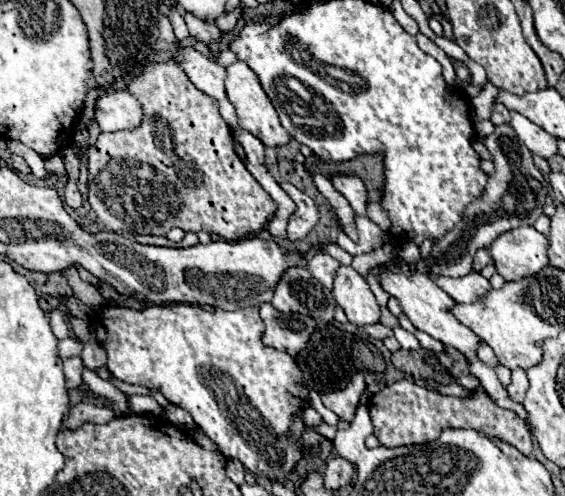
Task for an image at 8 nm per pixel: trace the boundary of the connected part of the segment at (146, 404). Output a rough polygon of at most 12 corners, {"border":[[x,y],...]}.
{"border":[[128,396],[136,414],[164,418],[162,406],[150,396]]}

